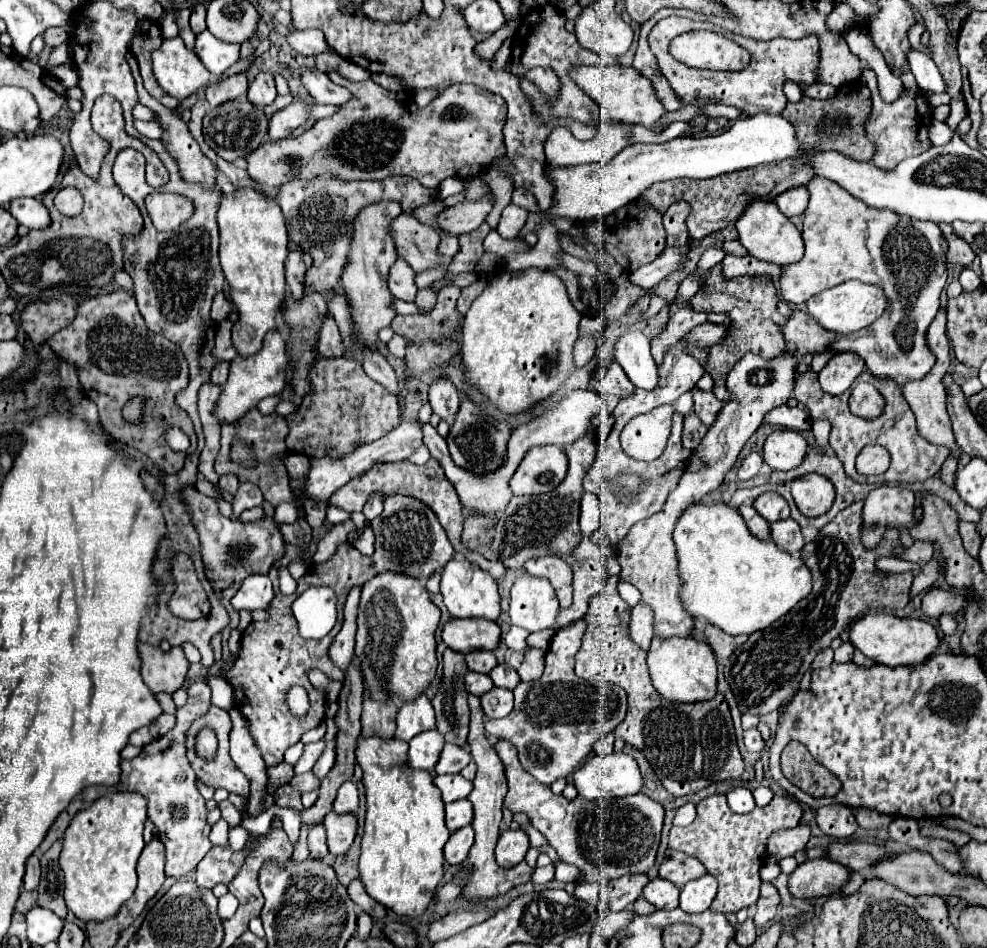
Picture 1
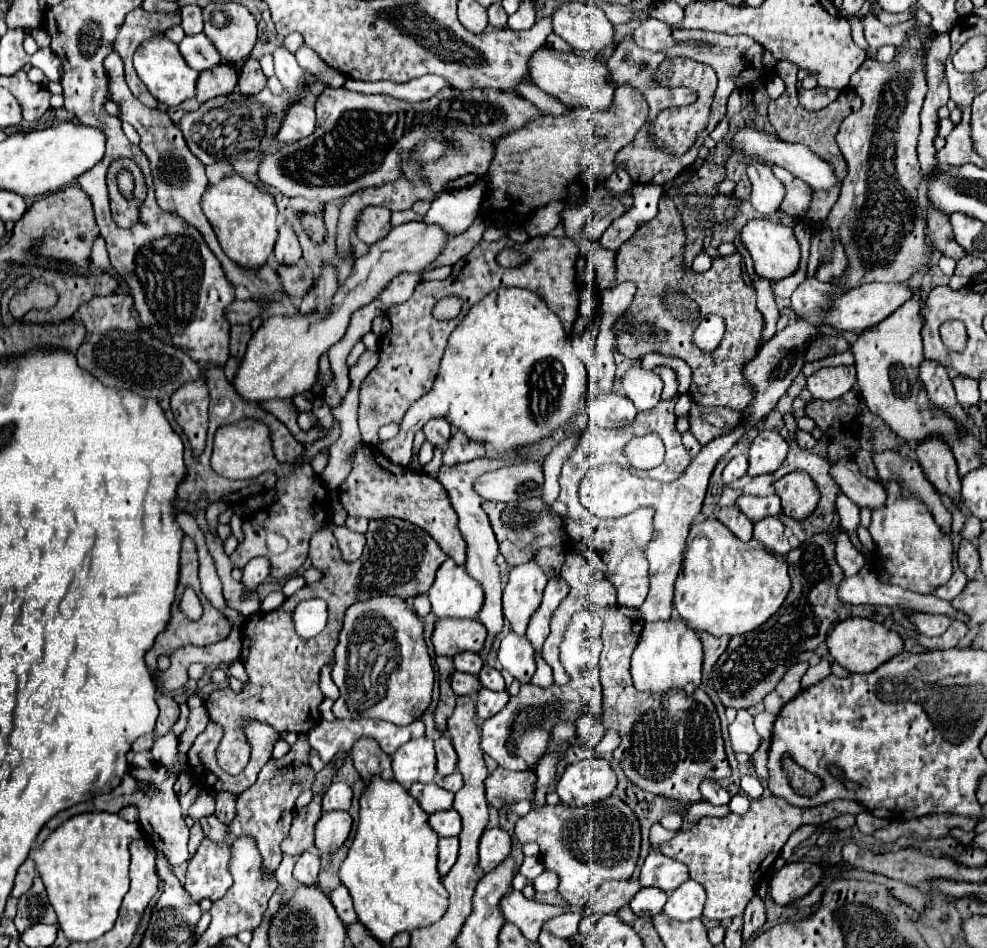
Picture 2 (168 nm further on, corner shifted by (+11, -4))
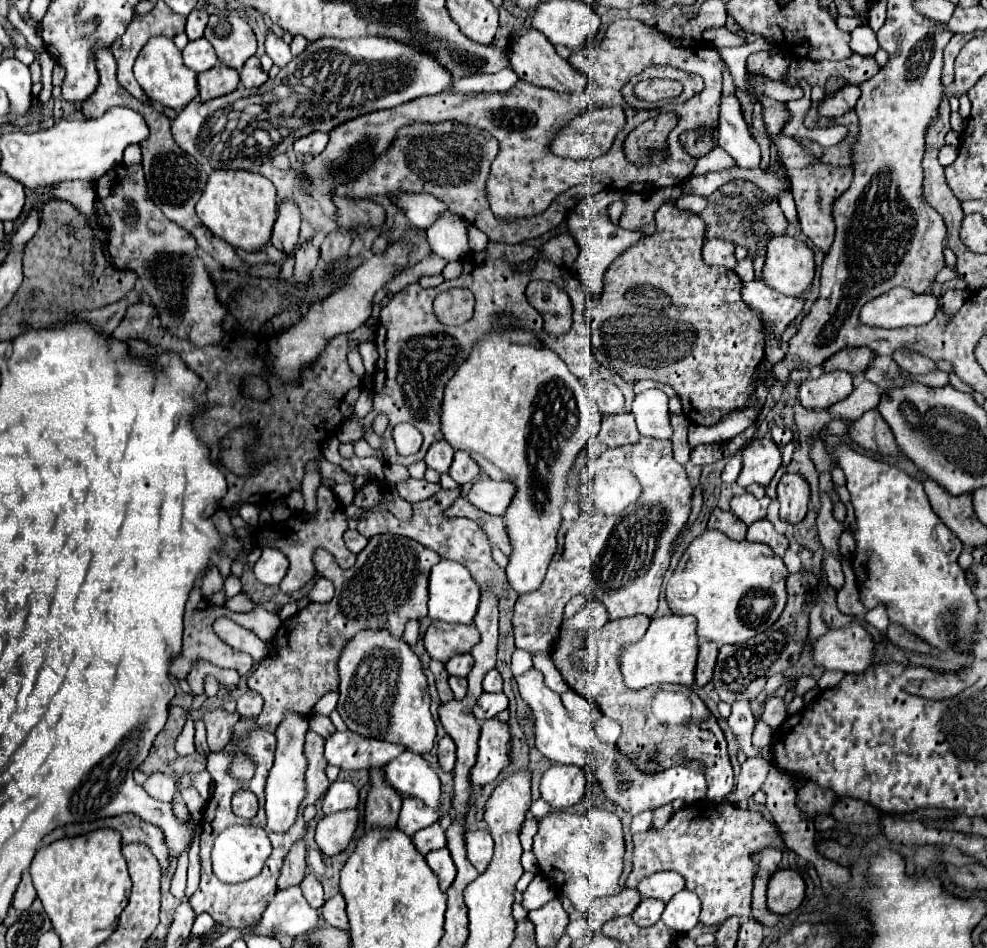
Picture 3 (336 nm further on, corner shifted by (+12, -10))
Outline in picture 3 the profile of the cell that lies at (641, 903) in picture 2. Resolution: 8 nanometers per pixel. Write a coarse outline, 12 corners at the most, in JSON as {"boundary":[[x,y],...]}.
{"boundary":[[643,898],[633,920],[643,928],[653,926],[665,902]]}

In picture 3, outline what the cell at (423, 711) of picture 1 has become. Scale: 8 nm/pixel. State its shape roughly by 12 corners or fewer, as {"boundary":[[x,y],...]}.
{"boundary":[[351,730],[325,740],[325,760],[341,770],[385,766],[407,748]]}

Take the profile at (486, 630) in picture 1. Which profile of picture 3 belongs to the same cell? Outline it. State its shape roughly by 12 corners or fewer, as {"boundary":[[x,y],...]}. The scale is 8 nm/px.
{"boundary":[[433,622],[425,648],[447,662],[479,644],[473,624]]}

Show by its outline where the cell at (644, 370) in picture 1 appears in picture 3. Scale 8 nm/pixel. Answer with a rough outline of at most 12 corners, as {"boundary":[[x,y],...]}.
{"boundary":[[659,388],[633,398],[641,436],[673,436],[669,398]]}

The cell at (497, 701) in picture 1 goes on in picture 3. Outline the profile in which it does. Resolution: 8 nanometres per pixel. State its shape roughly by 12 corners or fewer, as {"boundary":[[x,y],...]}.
{"boundary":[[483,692],[473,706],[479,720],[495,718],[507,710],[509,700],[503,692]]}

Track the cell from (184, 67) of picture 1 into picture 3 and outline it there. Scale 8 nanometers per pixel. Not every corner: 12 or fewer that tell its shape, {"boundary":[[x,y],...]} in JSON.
{"boundary":[[155,36],[135,60],[135,80],[173,110],[197,96],[197,74],[171,38]]}

